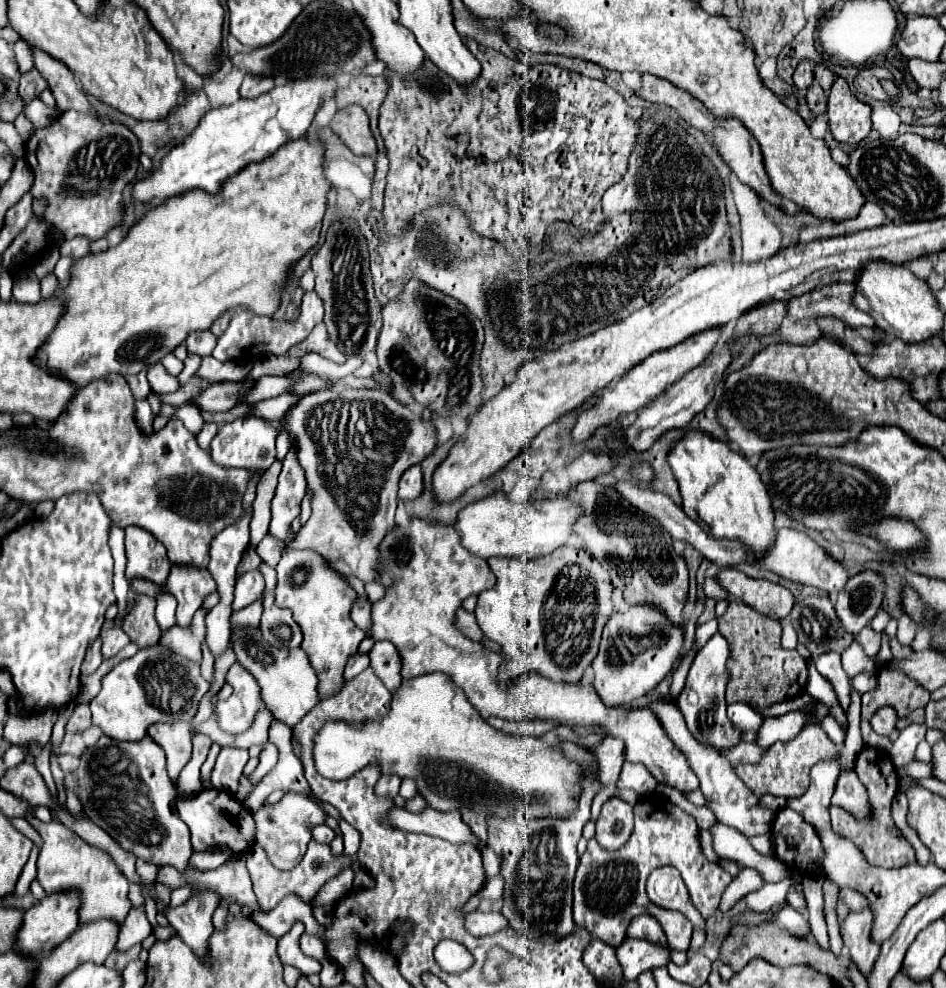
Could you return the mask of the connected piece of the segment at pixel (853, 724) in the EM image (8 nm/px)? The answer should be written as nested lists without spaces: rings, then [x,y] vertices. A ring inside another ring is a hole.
[[[852,691],[852,705],[848,709],[848,733],[846,741],[840,749],[840,771],[852,769],[858,753],[862,751],[862,735],[860,735],[860,695]]]

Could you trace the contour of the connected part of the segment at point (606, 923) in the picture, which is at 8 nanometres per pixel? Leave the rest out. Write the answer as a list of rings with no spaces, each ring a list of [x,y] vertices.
[[[646,795],[646,799],[640,799],[634,807],[634,831],[626,845],[622,845],[616,851],[606,851],[598,845],[596,839],[588,841],[586,853],[580,857],[580,865],[574,879],[574,921],[578,927],[584,927],[590,935],[596,939],[602,939],[604,943],[612,947],[620,947],[626,939],[626,929],[630,921],[636,915],[650,913],[654,915],[672,949],[676,951],[688,951],[690,937],[692,937],[692,923],[678,911],[668,911],[662,907],[656,907],[644,891],[644,883],[648,875],[662,867],[672,865],[682,873],[682,879],[688,887],[690,899],[696,905],[696,909],[702,913],[702,917],[710,917],[720,903],[720,897],[724,893],[732,877],[718,864],[708,861],[700,849],[700,829],[688,813],[684,813],[680,807],[668,801],[664,795]]]

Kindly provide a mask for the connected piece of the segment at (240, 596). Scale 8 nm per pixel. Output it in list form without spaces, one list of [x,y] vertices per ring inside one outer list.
[[[258,569],[242,573],[242,575],[238,577],[238,581],[236,581],[232,611],[240,611],[240,609],[252,605],[254,601],[260,599],[262,591],[264,591],[264,579],[262,579],[262,575],[258,573]]]

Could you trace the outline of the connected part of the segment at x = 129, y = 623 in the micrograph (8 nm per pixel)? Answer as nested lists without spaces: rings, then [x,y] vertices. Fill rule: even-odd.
[[[138,595],[134,609],[124,619],[122,629],[138,645],[138,649],[152,647],[162,637],[162,631],[154,619],[154,607],[156,607],[156,601],[152,597]]]

